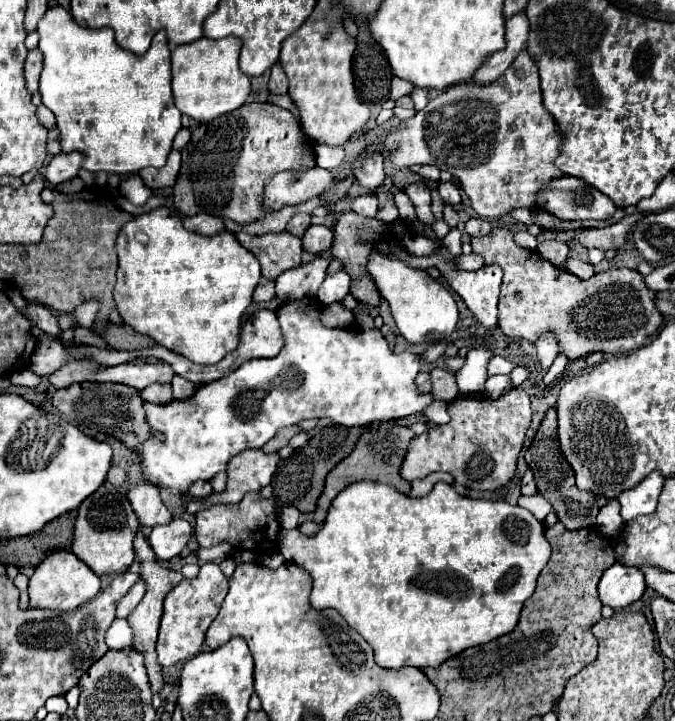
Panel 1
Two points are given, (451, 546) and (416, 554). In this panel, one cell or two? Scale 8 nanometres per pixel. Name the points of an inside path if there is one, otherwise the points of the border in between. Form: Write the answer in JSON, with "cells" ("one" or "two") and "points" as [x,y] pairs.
{"cells":"one","points":[[438,559]]}

